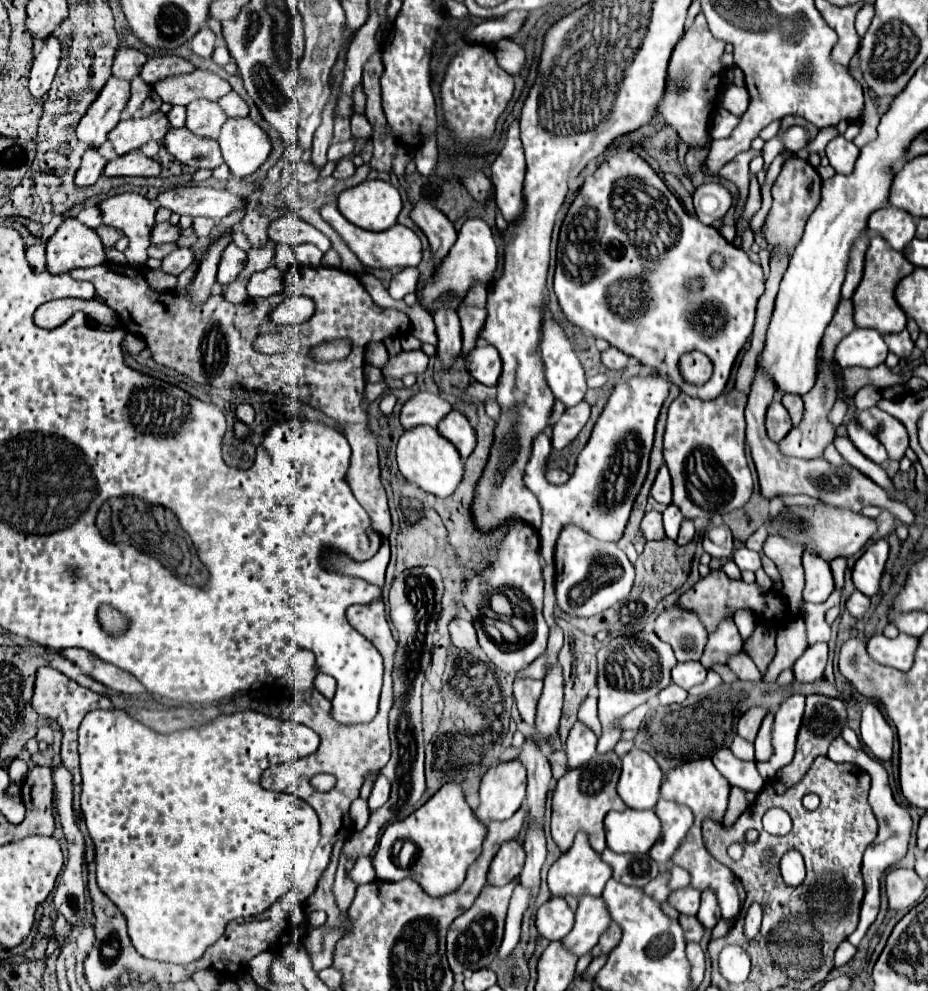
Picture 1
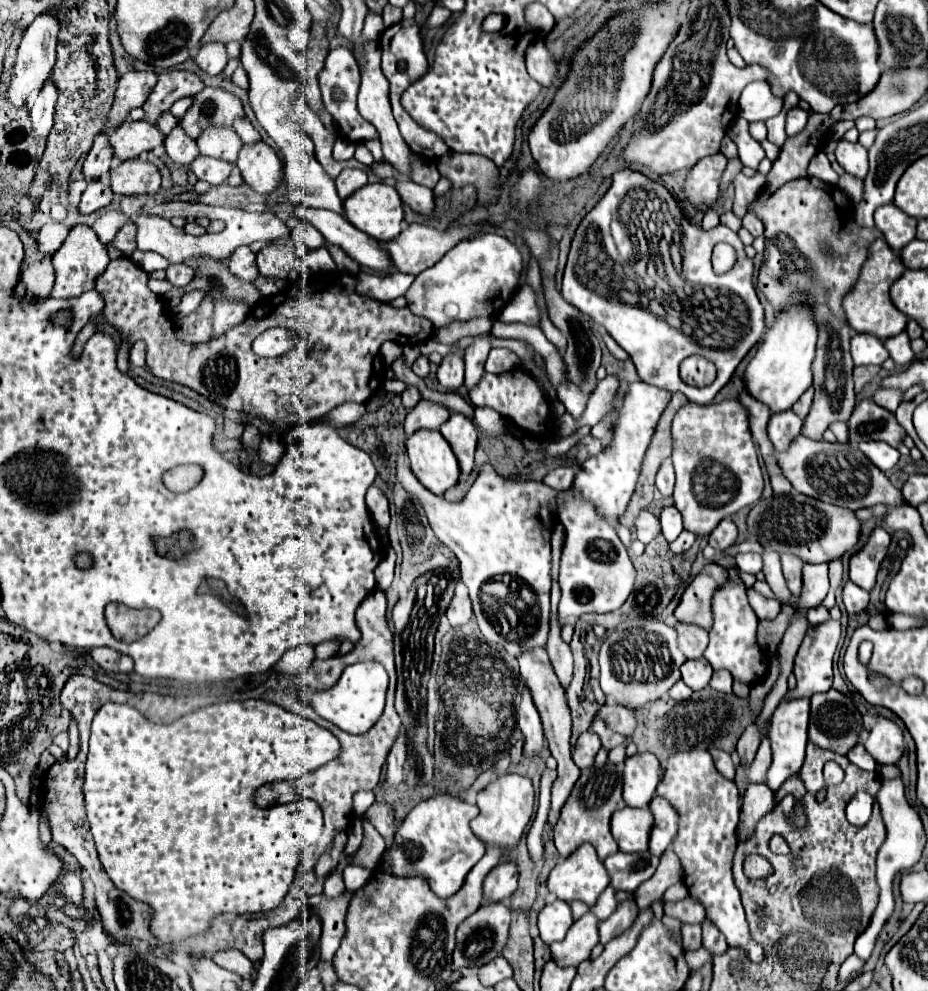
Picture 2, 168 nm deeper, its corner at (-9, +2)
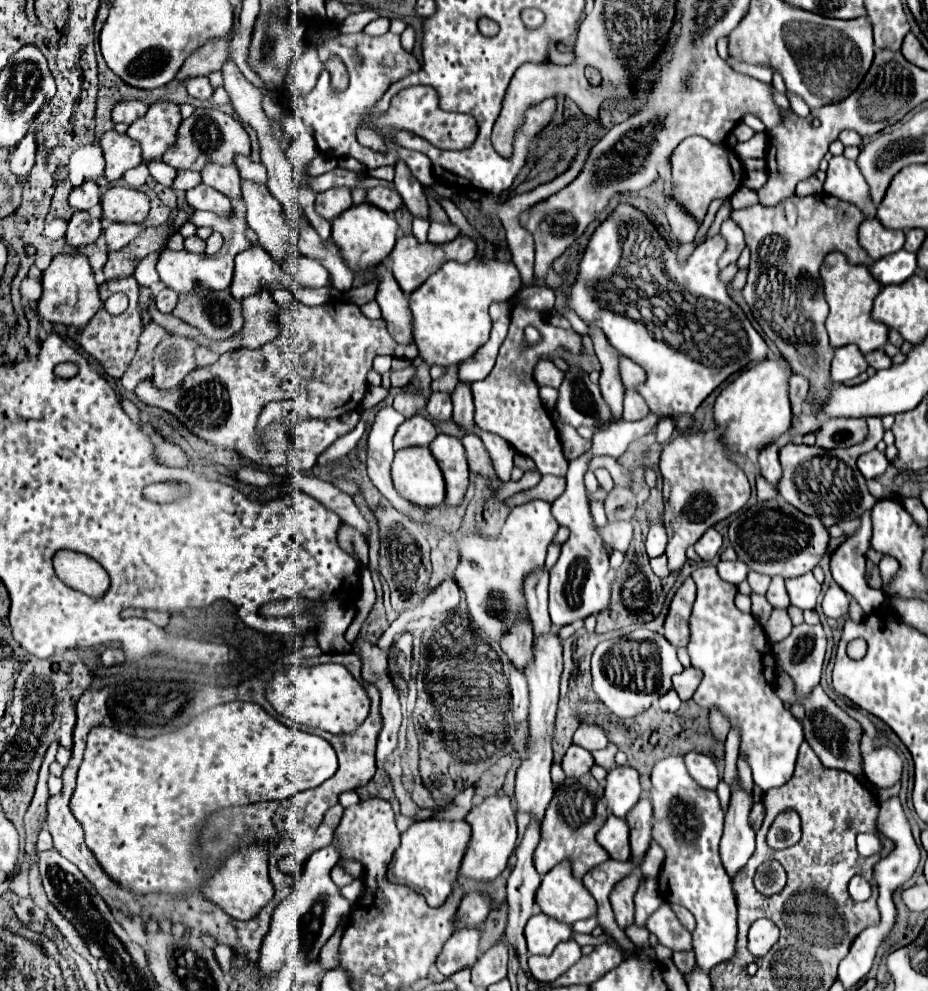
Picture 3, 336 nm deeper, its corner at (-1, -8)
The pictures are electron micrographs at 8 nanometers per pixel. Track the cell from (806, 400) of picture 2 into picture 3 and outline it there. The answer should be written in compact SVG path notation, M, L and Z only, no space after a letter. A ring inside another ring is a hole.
M794 374L792 380L790 380L790 402L792 402L794 416L798 416L804 410L806 394L808 394L808 380L804 380L802 376Z

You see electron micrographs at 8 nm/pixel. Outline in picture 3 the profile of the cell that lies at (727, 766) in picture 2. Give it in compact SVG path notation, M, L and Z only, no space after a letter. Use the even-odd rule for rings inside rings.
M688 752L688 756L684 756L684 760L686 760L686 768L688 768L690 776L700 786L704 786L708 790L716 790L720 776L718 776L718 768L710 756L704 756L698 752Z

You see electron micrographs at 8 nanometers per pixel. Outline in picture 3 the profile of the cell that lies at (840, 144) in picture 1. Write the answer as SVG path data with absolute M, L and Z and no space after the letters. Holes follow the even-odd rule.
M846 156L830 158L824 192L858 206L866 214L866 218L876 216L876 206L868 204L868 184L864 176L860 176L858 164L854 160L848 160Z

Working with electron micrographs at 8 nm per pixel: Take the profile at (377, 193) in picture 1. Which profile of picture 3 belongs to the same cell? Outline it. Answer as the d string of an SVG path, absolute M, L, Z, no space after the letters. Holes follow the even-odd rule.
M370 202L350 206L346 212L332 220L332 240L342 250L342 258L354 272L370 270L380 260L384 260L394 248L396 230L398 230L396 220L388 212L372 206Z

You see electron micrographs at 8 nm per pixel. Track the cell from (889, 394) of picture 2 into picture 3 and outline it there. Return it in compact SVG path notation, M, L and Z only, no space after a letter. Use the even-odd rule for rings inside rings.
M870 416L868 420L868 440L864 444L844 448L844 450L824 450L818 446L806 446L806 444L794 444L788 442L780 450L780 464L782 464L782 480L778 482L778 492L786 502L802 510L810 516L834 516L834 518L822 518L824 526L834 526L838 520L852 520L862 516L864 512L872 510L876 504L876 498L870 494L866 486L866 478L856 466L856 458L862 452L868 452L876 448L876 444L884 438L884 426L882 418Z

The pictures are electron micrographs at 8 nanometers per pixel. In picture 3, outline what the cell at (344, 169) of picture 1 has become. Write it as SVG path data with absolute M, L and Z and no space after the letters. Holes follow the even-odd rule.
M344 186L320 192L316 196L316 212L326 220L334 220L350 206L352 206L352 192L350 188L344 188Z

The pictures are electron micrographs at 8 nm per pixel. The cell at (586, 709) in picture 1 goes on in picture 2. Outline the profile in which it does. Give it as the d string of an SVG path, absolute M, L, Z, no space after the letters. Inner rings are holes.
M594 720L594 722L592 722L592 730L600 736L602 748L606 748L606 750L612 750L612 748L616 748L616 746L620 746L620 744L628 744L628 738L626 738L626 736L612 732L602 720Z

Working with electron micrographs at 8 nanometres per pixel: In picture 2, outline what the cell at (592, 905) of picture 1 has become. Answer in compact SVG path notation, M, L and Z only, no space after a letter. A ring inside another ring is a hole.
M586 912L580 920L576 920L566 938L558 944L550 944L552 960L566 968L566 966L578 966L580 962L590 958L592 948L598 944L598 920L594 914Z

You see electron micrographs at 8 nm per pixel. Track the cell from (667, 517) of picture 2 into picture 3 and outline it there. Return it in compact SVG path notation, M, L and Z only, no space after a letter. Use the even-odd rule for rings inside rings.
M654 522L650 524L650 530L648 530L648 536L646 536L646 552L650 558L654 556L660 556L664 554L666 550L666 542L668 542L668 536L666 536L666 528L662 522Z

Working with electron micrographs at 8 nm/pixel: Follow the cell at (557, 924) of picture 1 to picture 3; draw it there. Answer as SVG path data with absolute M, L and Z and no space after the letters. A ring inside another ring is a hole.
M546 914L532 916L524 928L528 954L550 956L560 942L570 940L570 934L572 934L572 928L564 922L558 922Z

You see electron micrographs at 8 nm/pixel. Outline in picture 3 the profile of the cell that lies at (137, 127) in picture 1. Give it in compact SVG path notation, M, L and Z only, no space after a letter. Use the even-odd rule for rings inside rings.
M110 130L100 138L100 144L106 158L104 176L108 182L122 178L126 170L142 164L140 142L132 140L128 134L118 134L116 130Z

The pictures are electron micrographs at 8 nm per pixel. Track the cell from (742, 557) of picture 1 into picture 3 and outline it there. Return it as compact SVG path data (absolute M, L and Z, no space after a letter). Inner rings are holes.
M742 560L736 562L718 562L718 574L722 580L730 582L730 584L740 584L742 580L746 580L748 574L748 566Z

